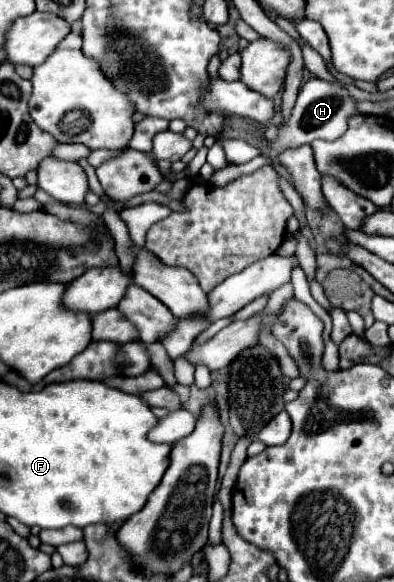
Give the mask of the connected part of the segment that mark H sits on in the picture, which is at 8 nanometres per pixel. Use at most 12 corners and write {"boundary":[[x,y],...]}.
{"boundary":[[310,78],[272,148],[336,140],[358,100],[344,86]]}

